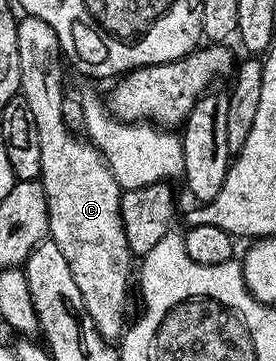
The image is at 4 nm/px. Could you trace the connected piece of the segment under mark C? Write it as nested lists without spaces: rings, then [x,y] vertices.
[[[30,16],[20,17],[18,24],[19,94],[25,100],[25,104],[29,104],[29,112],[33,115],[33,124],[37,124],[37,136],[41,143],[41,172],[38,180],[43,183],[45,200],[48,201],[49,238],[57,244],[57,248],[61,248],[65,260],[69,260],[69,272],[73,272],[73,280],[77,288],[81,288],[81,300],[85,300],[85,308],[93,318],[97,332],[101,332],[101,336],[107,342],[115,344],[125,333],[125,323],[128,321],[127,281],[130,278],[132,281],[133,278],[133,266],[131,270],[133,255],[125,240],[119,211],[121,187],[104,162],[102,154],[91,145],[90,141],[84,140],[80,135],[69,133],[61,120],[61,104],[65,97],[64,67],[61,65],[59,41],[53,28],[49,28],[45,20]]]

